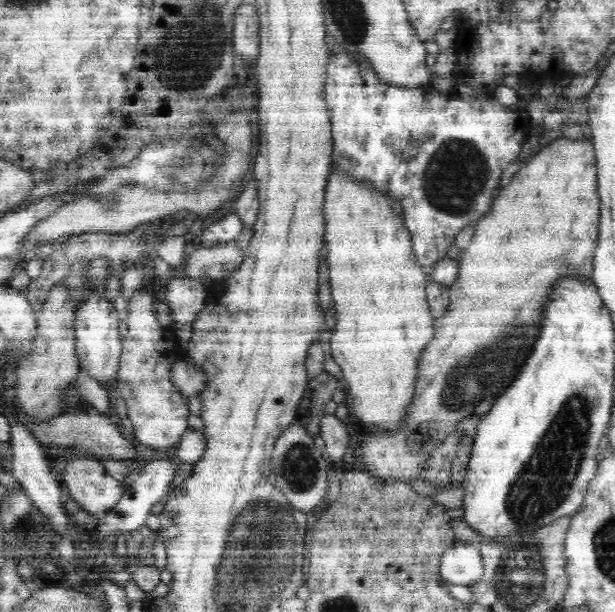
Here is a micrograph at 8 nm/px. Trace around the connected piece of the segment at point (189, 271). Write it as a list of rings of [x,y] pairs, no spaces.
[[[234,241],[224,245],[200,247],[188,254],[185,268],[179,274],[197,279],[205,277],[217,282],[230,277],[239,268],[243,256],[245,253]]]

